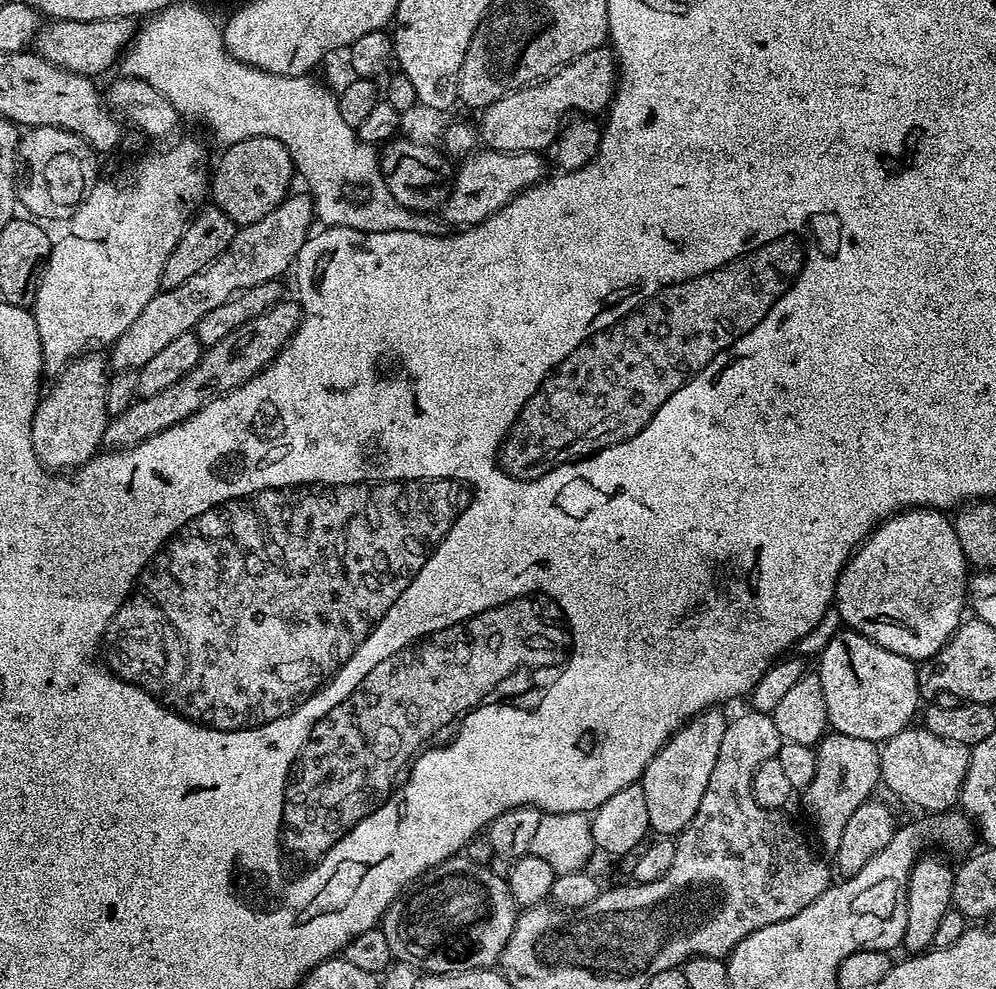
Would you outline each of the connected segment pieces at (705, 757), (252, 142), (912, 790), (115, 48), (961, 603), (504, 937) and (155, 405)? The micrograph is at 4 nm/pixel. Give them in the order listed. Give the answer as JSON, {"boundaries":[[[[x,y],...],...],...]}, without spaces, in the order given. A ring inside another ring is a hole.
{"boundaries":[[[[714,707],[693,716],[664,743],[654,758],[650,758],[644,775],[640,777],[638,783],[646,794],[648,827],[653,833],[656,832],[657,837],[679,837],[694,814],[698,814],[698,805],[702,802],[702,794],[706,794],[714,762],[718,762],[722,734],[726,734],[729,721],[729,717],[720,712],[723,711],[719,707]]],[[[246,138],[242,142],[227,145],[221,152],[224,153],[220,161],[214,164],[210,172],[210,200],[237,226],[266,218],[266,214],[273,212],[289,195],[293,187],[294,169],[286,146],[282,146],[278,138]]],[[[909,726],[883,741],[879,750],[883,787],[888,787],[898,799],[921,808],[924,814],[939,814],[957,807],[970,762],[969,745],[938,738],[938,734],[930,734],[923,726]]],[[[114,18],[113,20],[91,20],[90,22],[74,22],[73,20],[52,20],[45,23],[43,27],[35,33],[34,48],[38,55],[44,60],[49,60],[51,64],[57,64],[60,68],[65,68],[71,72],[76,72],[80,76],[89,78],[99,77],[99,72],[104,72],[108,67],[115,65],[123,57],[127,47],[132,43],[138,31],[138,24],[132,18]]],[[[906,508],[903,512],[898,512],[895,516],[890,516],[878,524],[876,529],[865,538],[864,543],[848,559],[848,565],[841,570],[836,583],[834,607],[840,616],[841,625],[845,629],[862,634],[873,640],[878,646],[882,646],[882,650],[890,650],[890,654],[902,654],[902,658],[913,662],[931,661],[932,657],[938,654],[938,650],[942,650],[944,643],[956,633],[956,627],[965,619],[966,597],[970,579],[970,565],[966,554],[962,554],[962,545],[958,542],[958,534],[954,530],[952,520],[944,516],[947,515],[943,511],[934,508]]],[[[468,854],[451,856],[421,876],[384,912],[382,927],[386,942],[390,942],[393,957],[401,964],[409,964],[421,972],[478,972],[499,965],[502,950],[510,942],[518,905],[510,894],[507,879],[492,871],[487,863],[479,864]]],[[[282,298],[277,304],[270,306],[270,310],[258,314],[258,318],[250,318],[250,322],[238,326],[238,330],[226,334],[222,342],[207,345],[198,366],[178,378],[174,386],[166,386],[162,394],[137,399],[126,410],[115,413],[106,426],[103,447],[108,450],[133,448],[162,430],[181,424],[187,416],[202,410],[210,401],[217,400],[219,396],[224,396],[254,378],[288,345],[289,338],[296,333],[301,315],[295,299]]]]}

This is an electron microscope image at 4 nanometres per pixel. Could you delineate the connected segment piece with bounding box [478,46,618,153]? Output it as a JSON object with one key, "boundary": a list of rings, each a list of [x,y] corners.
{"boundary":[[[604,46],[590,50],[577,60],[557,68],[547,78],[506,94],[489,108],[483,109],[479,113],[479,139],[483,143],[485,140],[488,143],[485,145],[493,152],[543,153],[551,149],[556,135],[560,133],[562,121],[569,114],[603,113],[614,99],[617,79],[615,55]]]}

